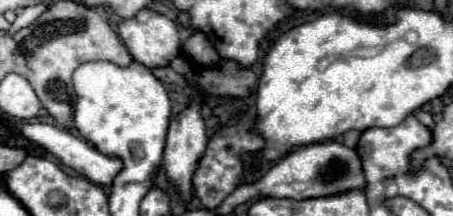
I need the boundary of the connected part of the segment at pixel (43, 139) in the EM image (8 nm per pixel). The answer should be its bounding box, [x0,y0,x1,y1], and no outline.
[18,123,122,185]

